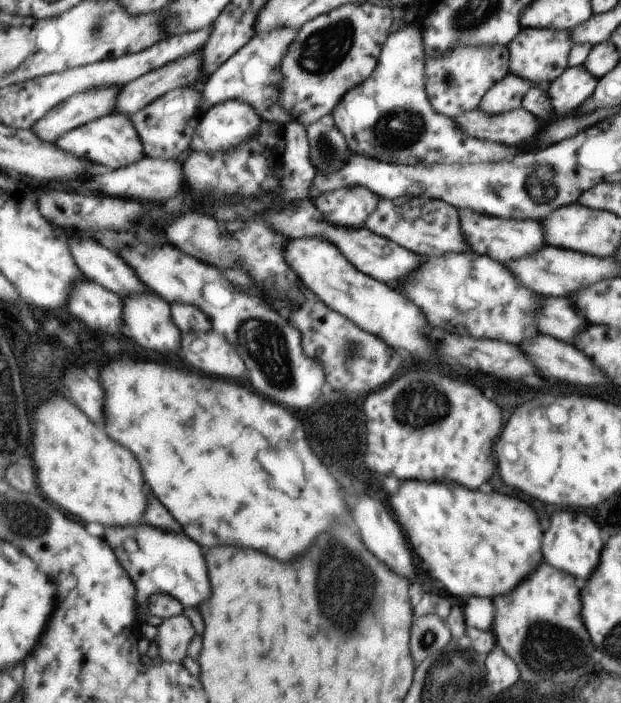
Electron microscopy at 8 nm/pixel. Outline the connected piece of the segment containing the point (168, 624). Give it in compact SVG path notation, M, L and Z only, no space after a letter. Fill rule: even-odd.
M179 614L179 616L175 616L173 618L169 618L167 620L162 620L161 624L157 628L157 643L158 647L161 646L161 654L159 654L160 658L163 656L165 661L169 662L177 662L179 660L183 660L185 656L187 656L187 650L189 650L189 644L191 644L191 640L195 638L195 626L193 626L193 622L187 618L187 616Z

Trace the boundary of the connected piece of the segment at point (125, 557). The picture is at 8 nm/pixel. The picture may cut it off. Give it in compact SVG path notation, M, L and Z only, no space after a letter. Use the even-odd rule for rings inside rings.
M133 526L133 528L109 528L103 532L102 537L113 552L117 554L119 564L129 572L135 588L137 588L138 608L141 616L147 617L149 612L149 598L153 594L171 594L181 600L185 606L197 608L203 602L211 598L211 580L209 580L209 568L205 560L203 548L193 542L185 534L173 534L163 532L153 526ZM125 538L133 538L137 544L135 550L125 548Z

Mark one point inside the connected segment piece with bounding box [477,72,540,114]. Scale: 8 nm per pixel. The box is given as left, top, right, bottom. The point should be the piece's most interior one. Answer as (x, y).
(505, 95)

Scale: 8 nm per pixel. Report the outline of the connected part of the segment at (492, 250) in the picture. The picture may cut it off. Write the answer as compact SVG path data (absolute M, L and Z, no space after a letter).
M457 208L456 211L460 220L459 228L465 230L465 236L469 236L469 248L473 252L485 254L491 260L507 262L511 258L523 258L545 246L545 232L533 220L505 220L495 216L483 216L469 208Z

